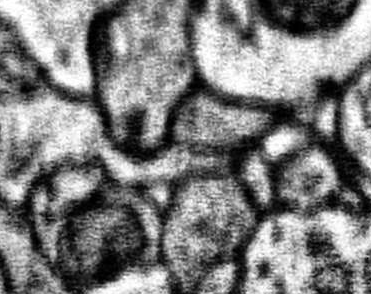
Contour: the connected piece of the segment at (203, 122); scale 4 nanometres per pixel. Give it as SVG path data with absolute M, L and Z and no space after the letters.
M202 93L196 99L187 99L178 104L170 120L169 135L172 140L184 143L187 149L219 149L228 143L235 147L238 143L259 141L273 127L272 112L259 105L242 101L228 101L214 93Z

